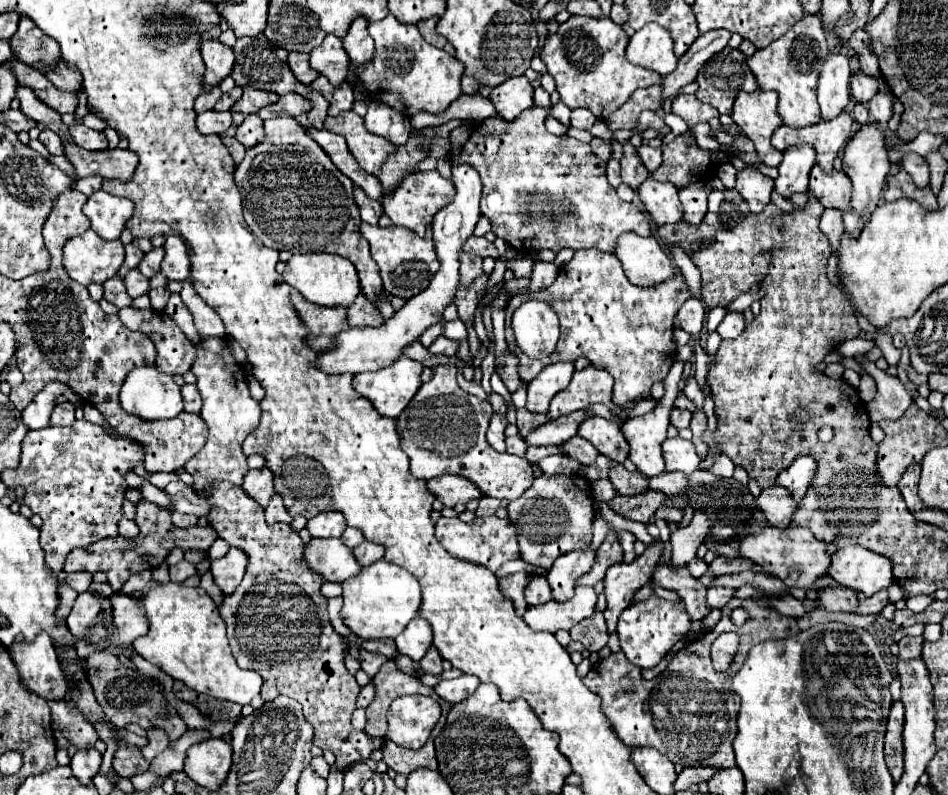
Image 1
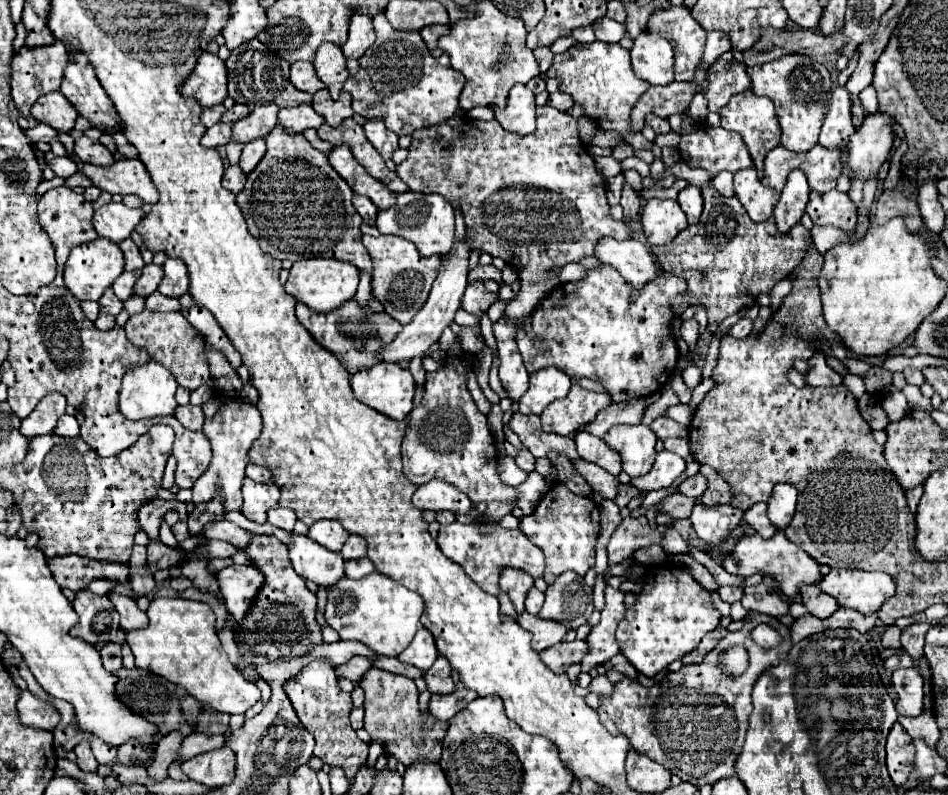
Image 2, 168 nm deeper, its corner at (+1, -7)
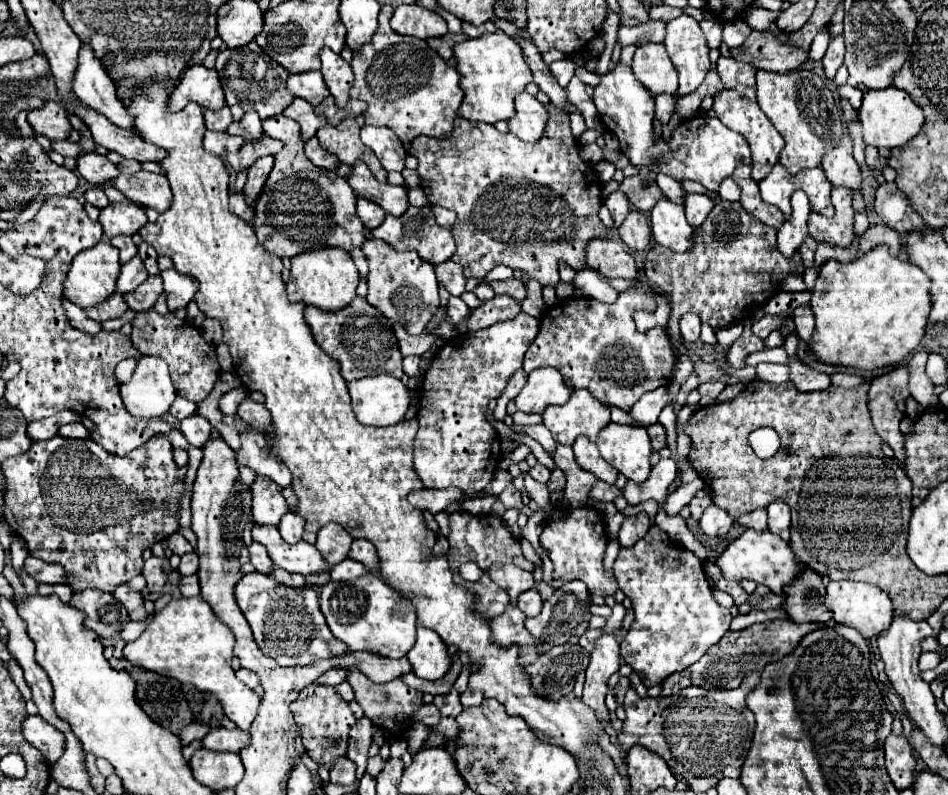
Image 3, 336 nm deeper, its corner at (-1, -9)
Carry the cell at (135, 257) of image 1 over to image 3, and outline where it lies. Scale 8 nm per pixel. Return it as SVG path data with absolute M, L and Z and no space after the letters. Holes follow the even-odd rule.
M116 236L110 240L112 246L116 246L120 250L120 262L126 264L128 260L132 260L132 256L136 256L136 244L132 242L130 236Z

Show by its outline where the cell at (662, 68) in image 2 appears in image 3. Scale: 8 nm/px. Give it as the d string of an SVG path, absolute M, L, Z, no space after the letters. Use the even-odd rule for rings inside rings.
M642 44L636 48L632 70L636 78L654 94L676 94L678 76L664 44Z

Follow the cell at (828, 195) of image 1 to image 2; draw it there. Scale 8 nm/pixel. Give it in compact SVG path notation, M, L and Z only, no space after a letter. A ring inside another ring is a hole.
M830 190L824 196L810 192L806 214L816 226L834 226L844 232L854 232L856 228L856 204L838 190Z

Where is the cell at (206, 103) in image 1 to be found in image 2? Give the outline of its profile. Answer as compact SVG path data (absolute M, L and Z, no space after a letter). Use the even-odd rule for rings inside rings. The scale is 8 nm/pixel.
M218 104L218 106L214 106L214 108L204 108L204 112L202 112L202 124L204 124L206 128L214 126L224 112L226 112L226 108L224 108L222 104Z

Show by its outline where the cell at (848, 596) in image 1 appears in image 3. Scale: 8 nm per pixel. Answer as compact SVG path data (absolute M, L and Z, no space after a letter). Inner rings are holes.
M804 568L796 582L784 588L784 610L788 612L790 620L798 624L828 622L832 618L832 610L824 604L824 592L826 590L820 574L810 572L810 568Z

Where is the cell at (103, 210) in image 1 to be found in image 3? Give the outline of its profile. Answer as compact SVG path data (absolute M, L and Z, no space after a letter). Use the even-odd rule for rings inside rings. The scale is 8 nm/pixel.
M136 202L108 204L106 208L100 210L98 220L100 220L100 224L104 228L104 236L108 240L112 240L114 236L120 236L120 234L132 236L148 222L146 212Z

